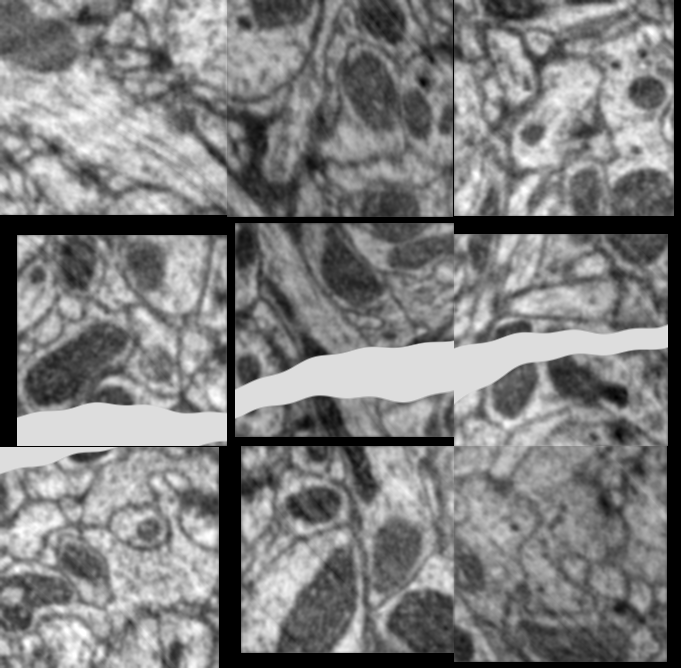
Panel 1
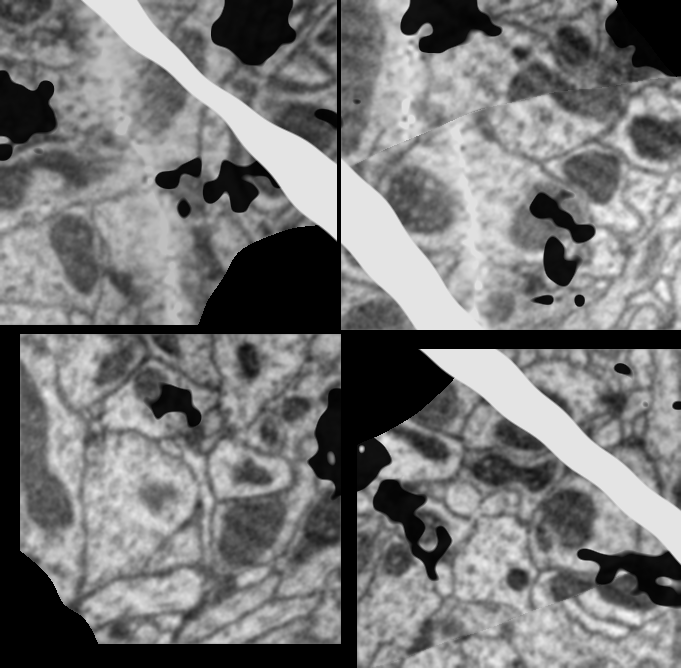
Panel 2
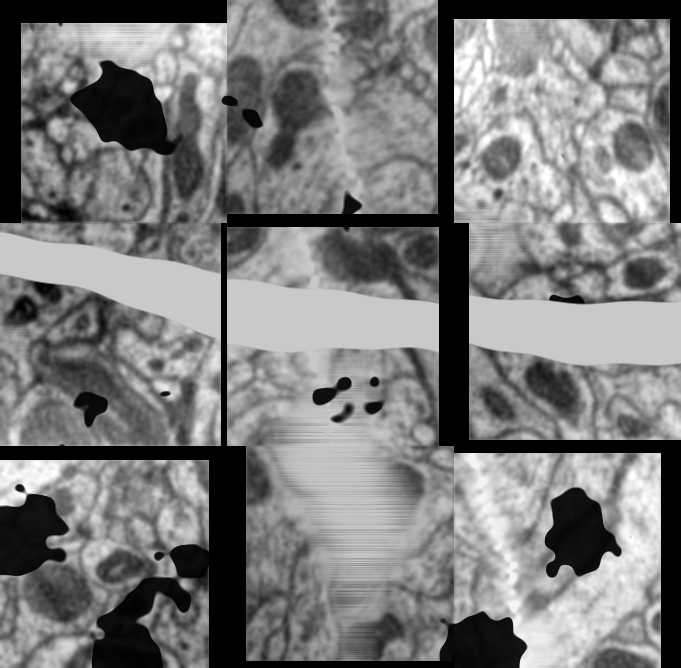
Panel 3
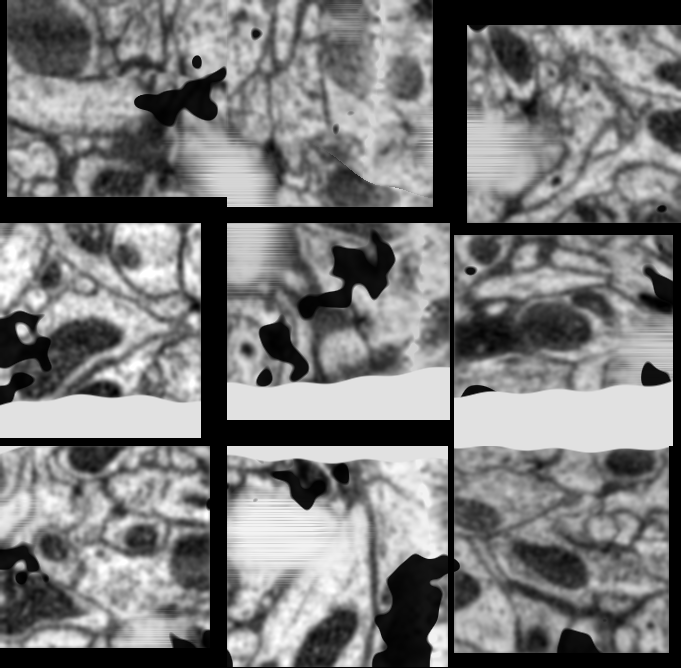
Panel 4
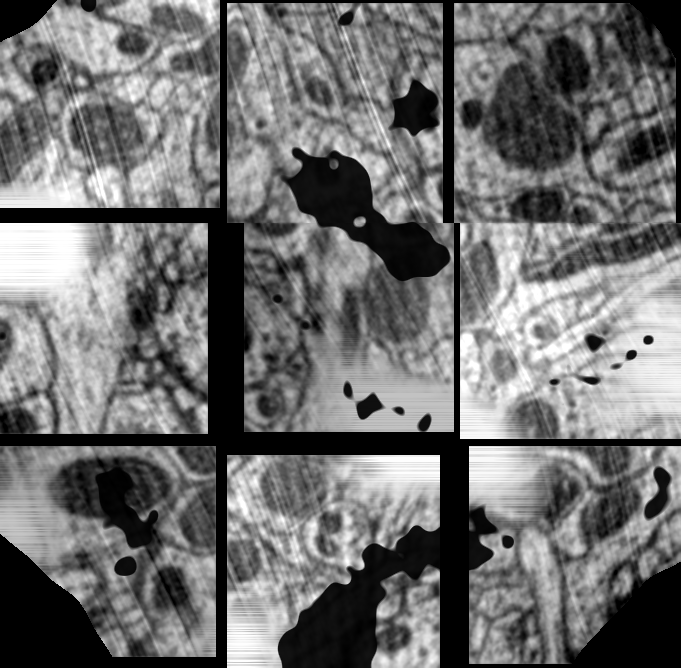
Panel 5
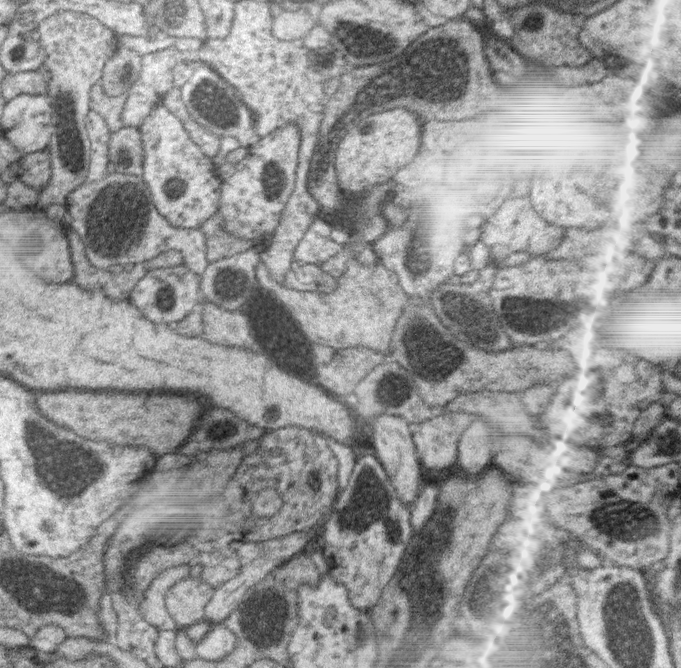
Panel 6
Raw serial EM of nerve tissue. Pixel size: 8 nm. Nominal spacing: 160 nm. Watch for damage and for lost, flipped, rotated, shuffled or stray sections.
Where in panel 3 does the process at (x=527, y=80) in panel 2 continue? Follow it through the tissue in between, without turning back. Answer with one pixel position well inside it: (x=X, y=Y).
(x=402, y=190)

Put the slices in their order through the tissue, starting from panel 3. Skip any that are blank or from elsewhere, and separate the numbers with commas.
3, 6, 4, 1, 5, 2

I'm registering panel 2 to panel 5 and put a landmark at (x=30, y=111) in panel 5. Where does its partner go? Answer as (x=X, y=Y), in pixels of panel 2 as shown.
(x=362, y=506)

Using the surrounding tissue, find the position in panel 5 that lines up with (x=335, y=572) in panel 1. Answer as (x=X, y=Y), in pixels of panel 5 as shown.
(x=146, y=469)

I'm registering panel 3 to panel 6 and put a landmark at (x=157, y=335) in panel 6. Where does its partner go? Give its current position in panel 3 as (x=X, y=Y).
(x=621, y=599)

